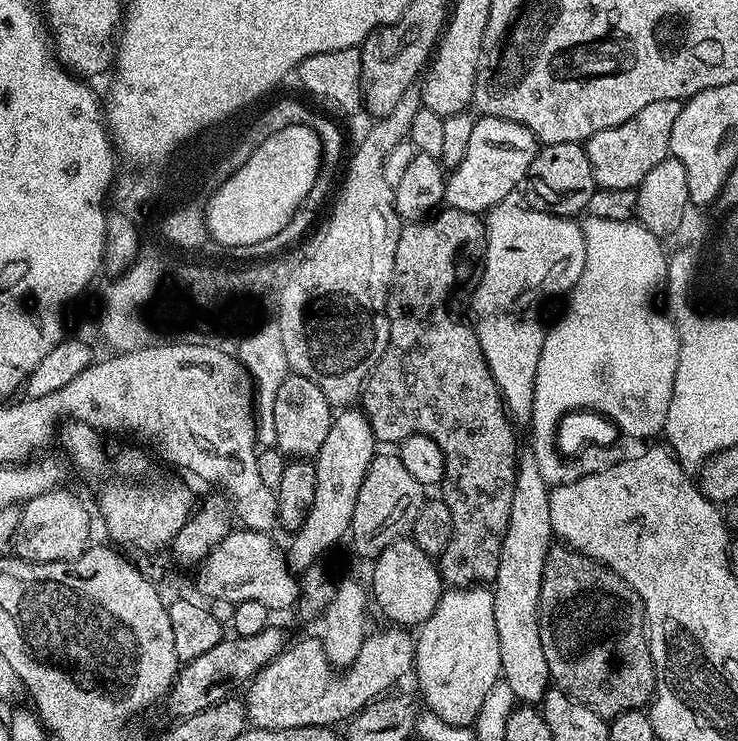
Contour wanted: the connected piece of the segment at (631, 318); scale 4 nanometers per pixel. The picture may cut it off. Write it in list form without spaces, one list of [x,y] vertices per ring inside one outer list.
[[[588,216],[583,221],[584,241],[586,242],[586,264],[582,266],[582,274],[578,282],[573,286],[571,292],[567,293],[566,301],[568,305],[564,308],[564,313],[560,316],[560,321],[556,325],[547,329],[544,337],[542,352],[538,358],[538,370],[534,374],[534,402],[532,403],[532,448],[530,454],[538,462],[538,470],[542,470],[542,478],[550,486],[559,486],[565,483],[566,469],[562,466],[560,455],[556,452],[556,443],[552,436],[553,427],[558,426],[558,422],[568,412],[600,412],[604,416],[609,416],[615,422],[617,429],[628,436],[633,436],[636,440],[648,440],[651,436],[659,437],[664,431],[666,414],[670,406],[670,398],[674,390],[674,374],[678,370],[678,350],[680,349],[680,339],[676,333],[675,323],[663,311],[656,312],[652,305],[652,299],[656,296],[656,291],[661,291],[662,285],[668,278],[668,258],[669,253],[664,252],[661,237],[654,236],[646,230],[646,226],[641,224],[639,219],[633,218],[626,222],[610,222],[607,218],[594,218]]]

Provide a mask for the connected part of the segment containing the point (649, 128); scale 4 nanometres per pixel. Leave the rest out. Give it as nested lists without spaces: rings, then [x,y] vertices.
[[[679,100],[650,102],[650,106],[638,110],[634,118],[606,130],[598,130],[598,134],[591,136],[586,147],[597,185],[614,190],[639,188],[642,178],[646,178],[646,174],[650,174],[650,170],[654,170],[654,166],[658,166],[658,162],[670,154],[670,132],[674,130],[680,106]]]

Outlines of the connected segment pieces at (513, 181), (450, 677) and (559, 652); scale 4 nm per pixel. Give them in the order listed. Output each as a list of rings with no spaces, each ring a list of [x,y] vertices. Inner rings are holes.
[[[480,116],[470,134],[466,158],[462,158],[458,167],[451,169],[450,175],[444,181],[444,204],[454,210],[487,213],[498,202],[502,202],[502,198],[513,195],[523,185],[524,177],[530,170],[530,162],[534,162],[537,151],[536,137],[527,132],[521,124],[512,124],[508,120],[493,116]]]
[[[469,586],[467,588],[449,587],[440,597],[440,604],[425,624],[419,625],[415,633],[416,662],[414,677],[420,683],[420,692],[424,695],[427,711],[447,717],[452,722],[464,722],[468,719],[468,700],[482,701],[500,675],[500,651],[494,626],[494,598],[492,588],[488,586]]]
[[[553,546],[546,554],[540,637],[551,683],[594,714],[611,718],[643,709],[651,701],[656,672],[652,669],[640,597],[621,576],[567,546]]]

